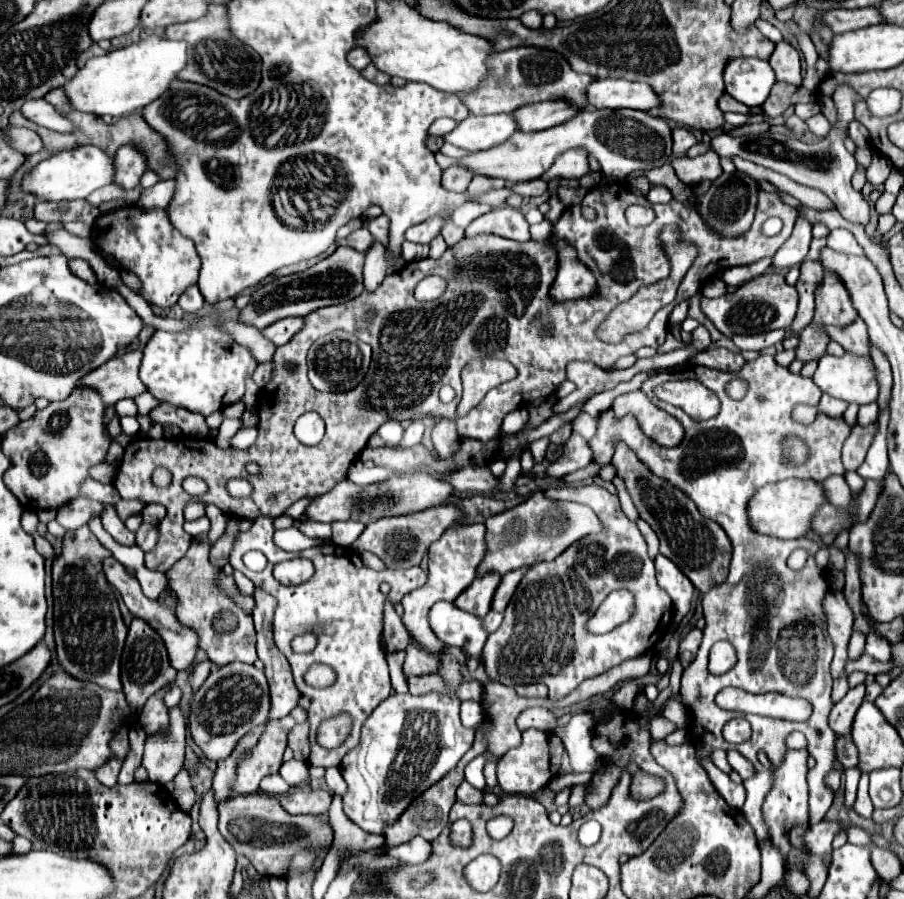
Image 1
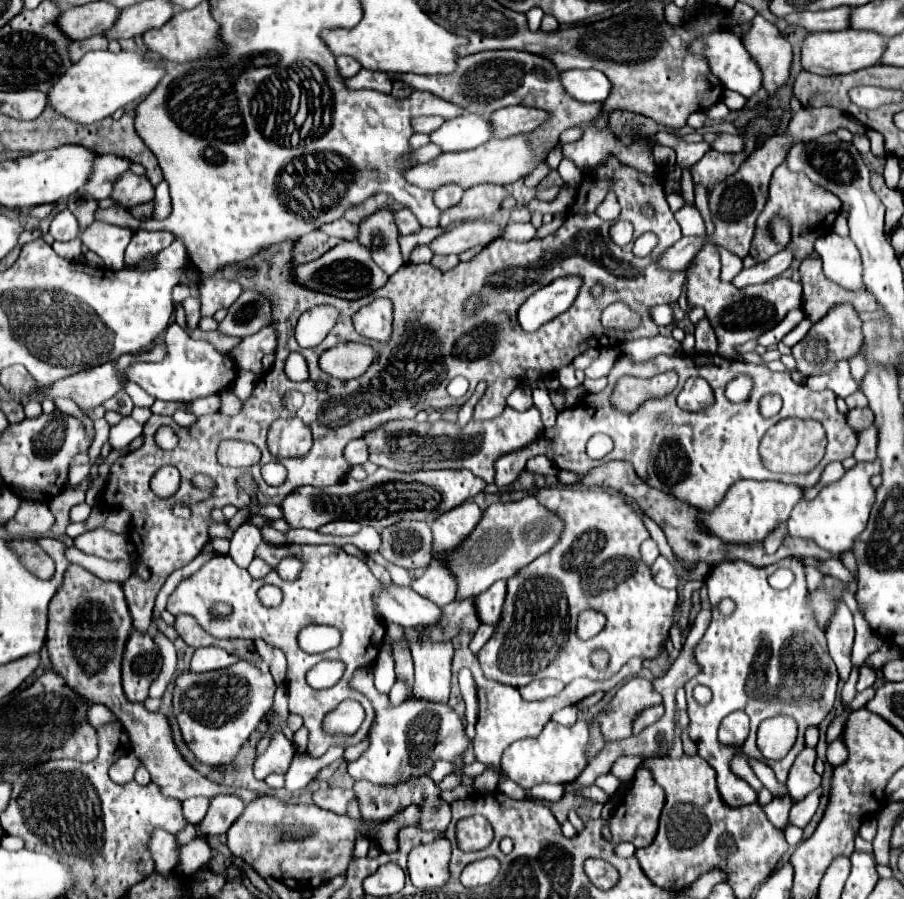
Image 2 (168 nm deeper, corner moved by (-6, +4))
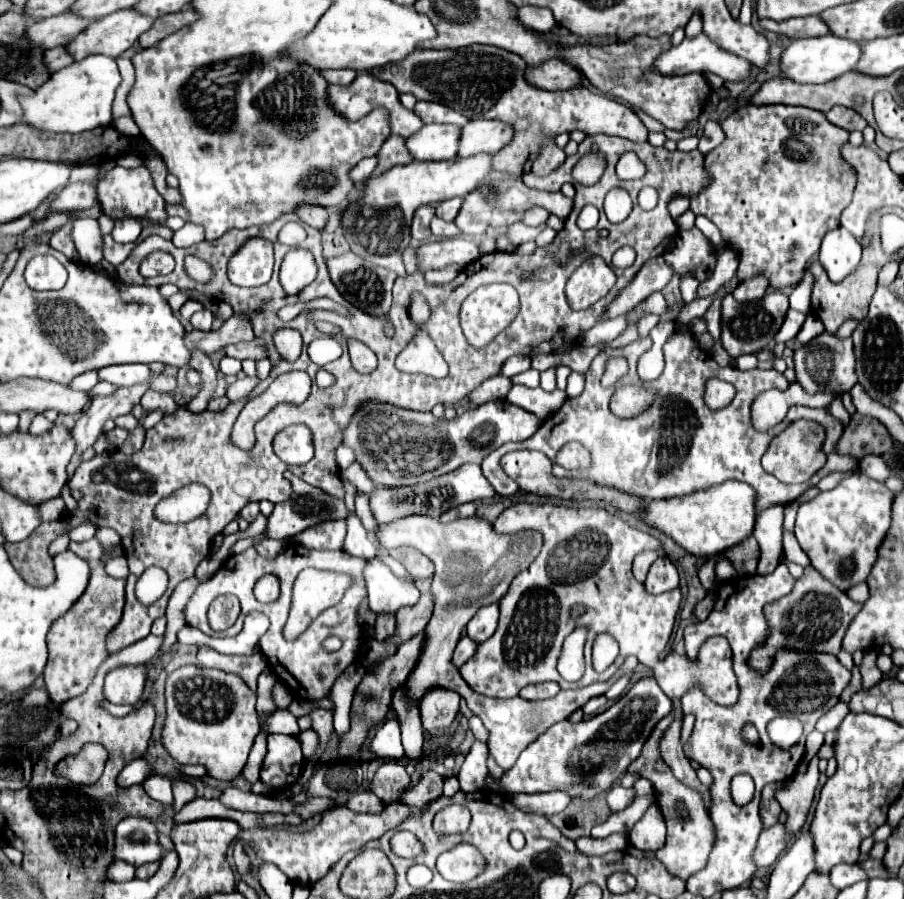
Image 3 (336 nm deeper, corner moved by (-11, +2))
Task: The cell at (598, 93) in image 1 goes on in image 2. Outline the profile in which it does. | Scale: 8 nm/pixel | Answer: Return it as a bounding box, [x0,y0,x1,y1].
[559,70,611,102]

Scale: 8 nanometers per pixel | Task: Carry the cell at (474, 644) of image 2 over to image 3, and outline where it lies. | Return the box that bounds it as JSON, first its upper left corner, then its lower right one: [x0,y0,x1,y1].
[452,636,478,666]

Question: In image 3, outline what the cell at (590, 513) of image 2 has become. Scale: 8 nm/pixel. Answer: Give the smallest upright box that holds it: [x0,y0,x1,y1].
[460,502,682,698]

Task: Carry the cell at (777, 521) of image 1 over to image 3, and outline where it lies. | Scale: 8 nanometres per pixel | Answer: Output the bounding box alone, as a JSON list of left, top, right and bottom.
[644,482,756,556]

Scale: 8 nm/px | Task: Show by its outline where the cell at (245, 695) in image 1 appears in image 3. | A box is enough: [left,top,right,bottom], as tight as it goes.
[162,666,260,780]

